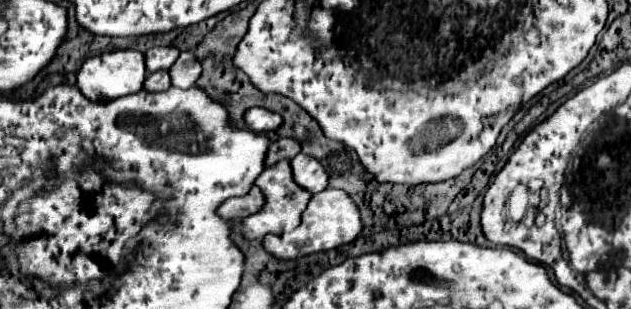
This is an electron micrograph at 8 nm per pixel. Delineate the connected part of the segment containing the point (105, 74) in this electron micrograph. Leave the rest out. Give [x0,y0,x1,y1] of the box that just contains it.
[77,50,145,100]

